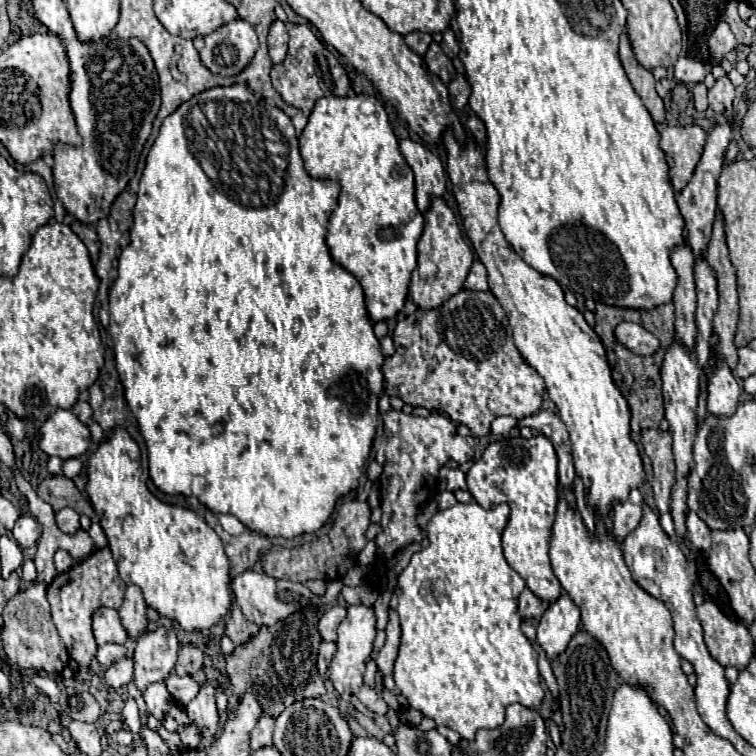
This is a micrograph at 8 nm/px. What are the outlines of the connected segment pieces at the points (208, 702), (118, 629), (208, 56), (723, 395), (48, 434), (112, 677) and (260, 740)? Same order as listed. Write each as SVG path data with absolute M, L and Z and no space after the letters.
M204 682L200 686L198 696L186 706L188 716L196 722L204 738L212 738L218 730L218 710L214 702L214 686L212 682Z
M98 608L92 616L94 622L94 638L98 644L124 644L128 634L120 622L118 610L114 608Z
M236 18L234 22L220 26L204 38L200 58L212 72L232 76L244 70L244 66L252 60L256 48L258 38L254 28L246 20Z
M716 358L716 372L708 382L708 412L714 416L732 416L740 404L740 386L730 368Z
M56 410L39 429L40 450L48 456L78 458L90 446L90 430L70 410Z
M124 658L120 662L116 662L114 666L110 666L104 674L106 682L112 686L112 688L122 688L126 686L134 676L134 658Z
M264 714L260 718L260 722L256 724L256 728L252 730L252 738L250 738L250 748L258 750L262 746L270 746L272 744L272 730L274 730L274 718Z

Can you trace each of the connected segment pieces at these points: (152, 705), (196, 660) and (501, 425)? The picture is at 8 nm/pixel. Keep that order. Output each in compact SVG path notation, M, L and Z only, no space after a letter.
M164 682L150 684L146 688L146 692L144 692L144 700L146 700L148 712L152 712L156 718L160 718L162 714L166 714L168 708L172 706L172 700L170 700L170 694L168 694Z
M182 644L178 662L176 662L176 674L180 674L180 676L196 674L202 668L202 660L204 660L204 652L198 646Z
M498 416L498 418L492 422L492 432L498 434L498 436L504 436L504 434L508 434L514 426L516 426L516 418L512 418L512 416Z

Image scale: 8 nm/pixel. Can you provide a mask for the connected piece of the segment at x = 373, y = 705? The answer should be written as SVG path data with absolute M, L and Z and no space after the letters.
M362 686L360 688L360 692L358 692L358 698L360 698L360 702L364 704L364 706L368 706L372 712L376 712L376 714L380 714L380 716L384 716L386 712L388 712L388 704L382 700L382 696L374 690L374 688L370 688L370 686Z

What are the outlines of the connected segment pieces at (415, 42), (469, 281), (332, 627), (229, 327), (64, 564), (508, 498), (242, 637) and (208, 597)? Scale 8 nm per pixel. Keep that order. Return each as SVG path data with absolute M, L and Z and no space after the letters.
M412 32L408 36L404 36L406 44L420 56L424 56L424 52L428 50L428 44L432 42L432 36L430 34L424 34L424 32Z
M474 262L472 268L470 268L470 274L464 282L464 288L466 290L488 290L488 282L486 282L486 268L482 262Z
M332 606L330 610L324 612L324 616L318 622L318 632L322 634L324 640L336 642L336 630L338 624L346 618L346 608L344 606Z
M238 82L200 92L166 116L146 156L138 200L132 210L130 242L120 252L118 278L108 294L108 332L114 340L116 370L124 386L126 404L146 440L152 482L166 494L190 496L194 476L204 476L206 490L198 496L202 504L218 514L234 514L246 528L266 536L294 538L322 528L336 500L358 486L378 426L378 398L384 392L380 342L372 332L360 282L328 256L326 246L326 226L330 212L336 208L338 192L338 182L312 178L304 170L292 120L280 108L262 108L248 84Z
M58 550L58 552L54 554L54 564L56 564L58 574L62 574L62 572L68 572L70 568L74 568L78 562L76 562L66 550Z
M542 434L532 436L530 440L526 440L522 436L496 440L484 450L482 458L472 464L472 468L466 474L466 482L468 482L470 494L474 496L474 500L480 506L484 506L484 508L494 508L498 504L510 506L510 520L508 520L504 534L502 534L502 548L504 548L504 556L508 560L508 564L524 578L526 586L540 600L546 600L546 602L558 600L558 596L562 594L562 586L560 586L558 578L554 576L552 566L550 566L550 558L548 558L550 526L554 522L554 510L556 510L556 502L558 502L558 458L552 448L552 442Z
M238 604L232 606L230 610L230 618L226 622L226 636L234 642L234 644L244 644L250 636L254 636L258 632L258 626L250 620L246 620L238 608Z
M124 426L114 428L114 432L110 432L90 454L86 492L94 512L100 516L100 526L104 524L102 530L108 538L110 552L118 562L120 578L126 584L140 586L148 606L156 608L162 616L176 620L186 632L212 628L230 610L230 566L222 542L200 514L178 504L166 504L148 490L146 480L142 478L140 448Z

